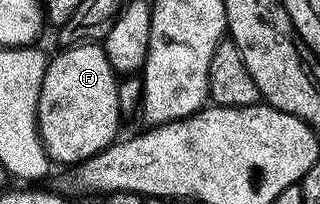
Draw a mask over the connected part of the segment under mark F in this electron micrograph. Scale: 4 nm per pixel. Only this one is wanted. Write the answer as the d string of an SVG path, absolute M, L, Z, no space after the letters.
M80 42L77 46L67 46L58 51L58 54L54 58L50 57L46 64L42 90L38 98L37 131L46 153L54 163L76 164L85 162L118 141L117 125L123 121L117 94L119 78L111 68L111 60L107 60L104 45L97 42Z

